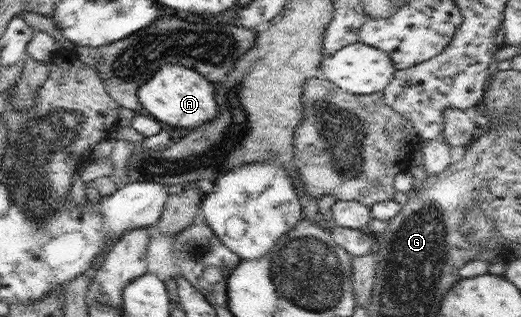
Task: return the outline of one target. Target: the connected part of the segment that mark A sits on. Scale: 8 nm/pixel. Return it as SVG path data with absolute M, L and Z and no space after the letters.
M163 63L154 76L138 89L138 97L143 112L184 133L214 120L218 114L214 84L205 79L198 71L188 69L184 65L177 65L177 63Z

